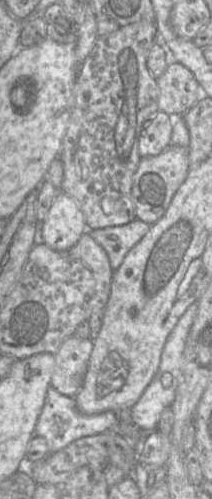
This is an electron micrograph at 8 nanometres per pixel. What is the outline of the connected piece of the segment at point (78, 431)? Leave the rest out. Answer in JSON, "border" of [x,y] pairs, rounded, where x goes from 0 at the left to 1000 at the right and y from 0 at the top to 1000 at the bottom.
{"border":[[[245,772],[222,782],[208,814],[175,842],[160,872],[208,876],[222,884],[231,910],[259,908],[335,886],[406,874],[434,874],[538,862],[561,836],[533,824],[500,824],[443,832],[382,828],[349,796],[274,786]]]}

